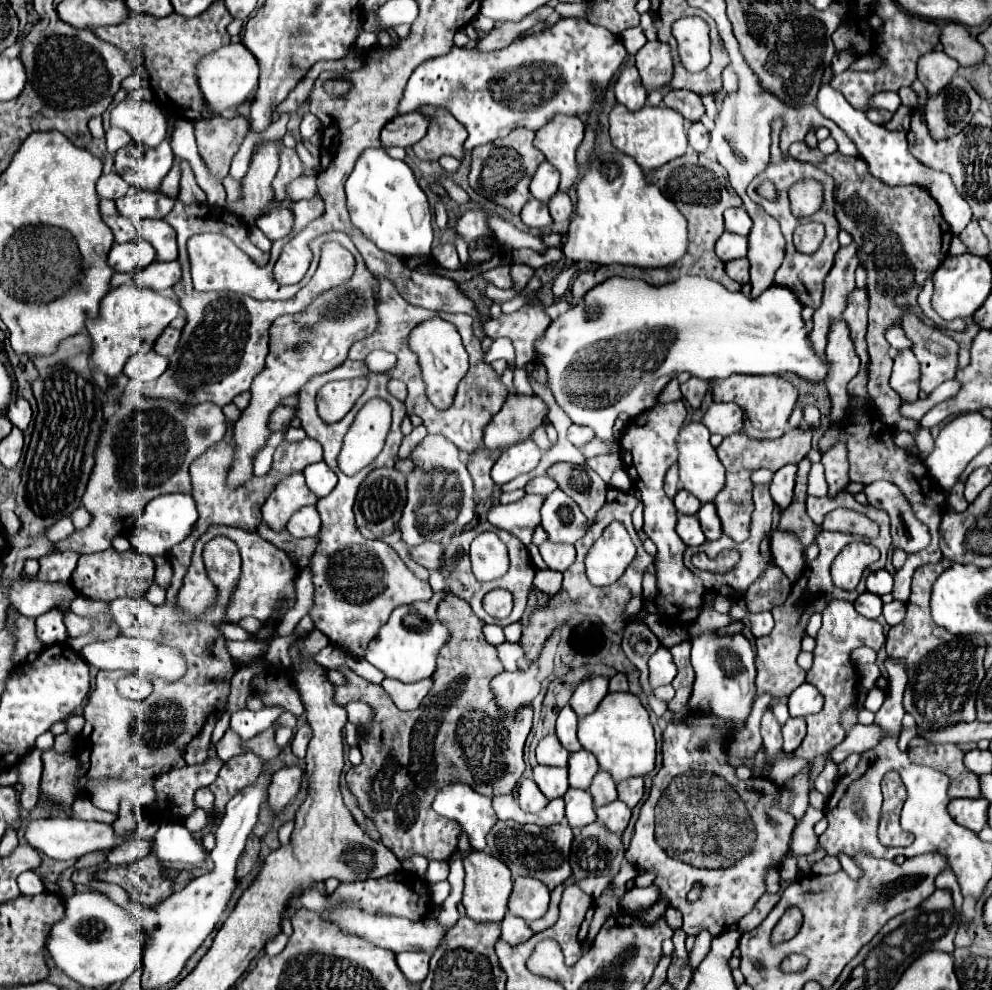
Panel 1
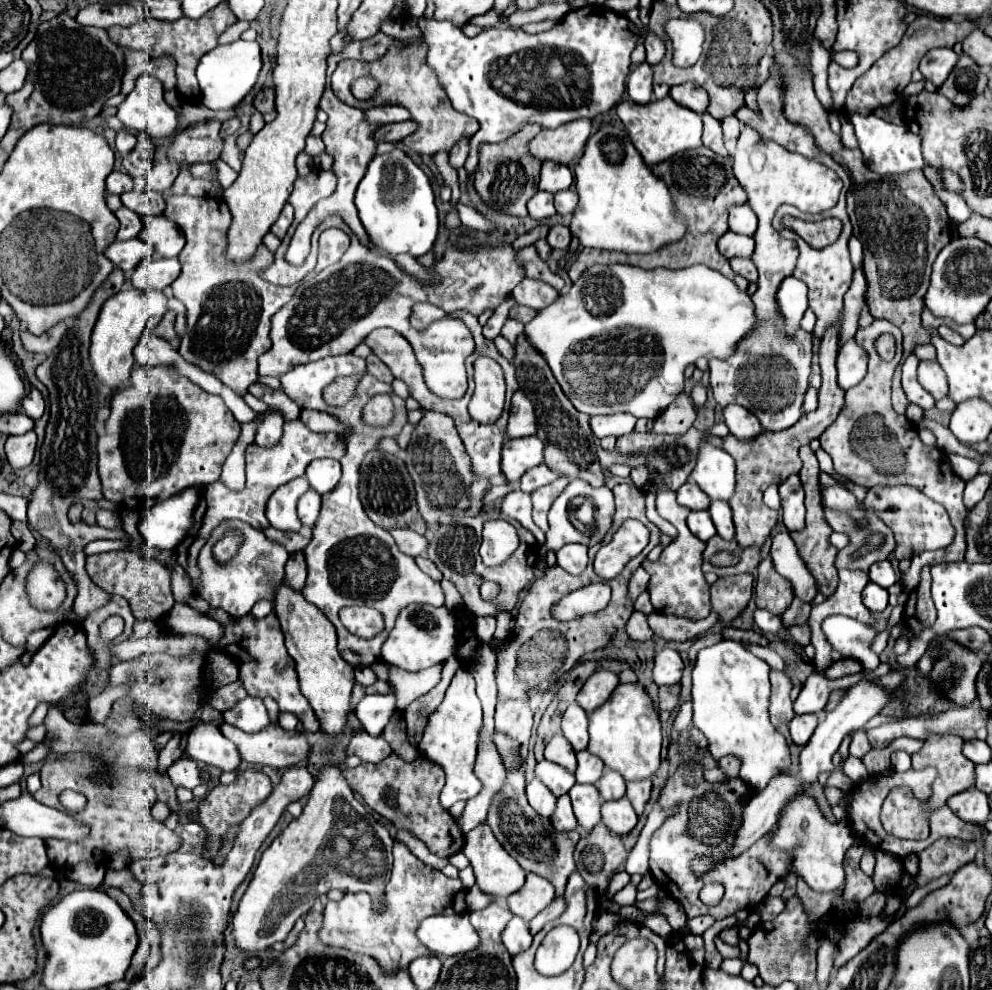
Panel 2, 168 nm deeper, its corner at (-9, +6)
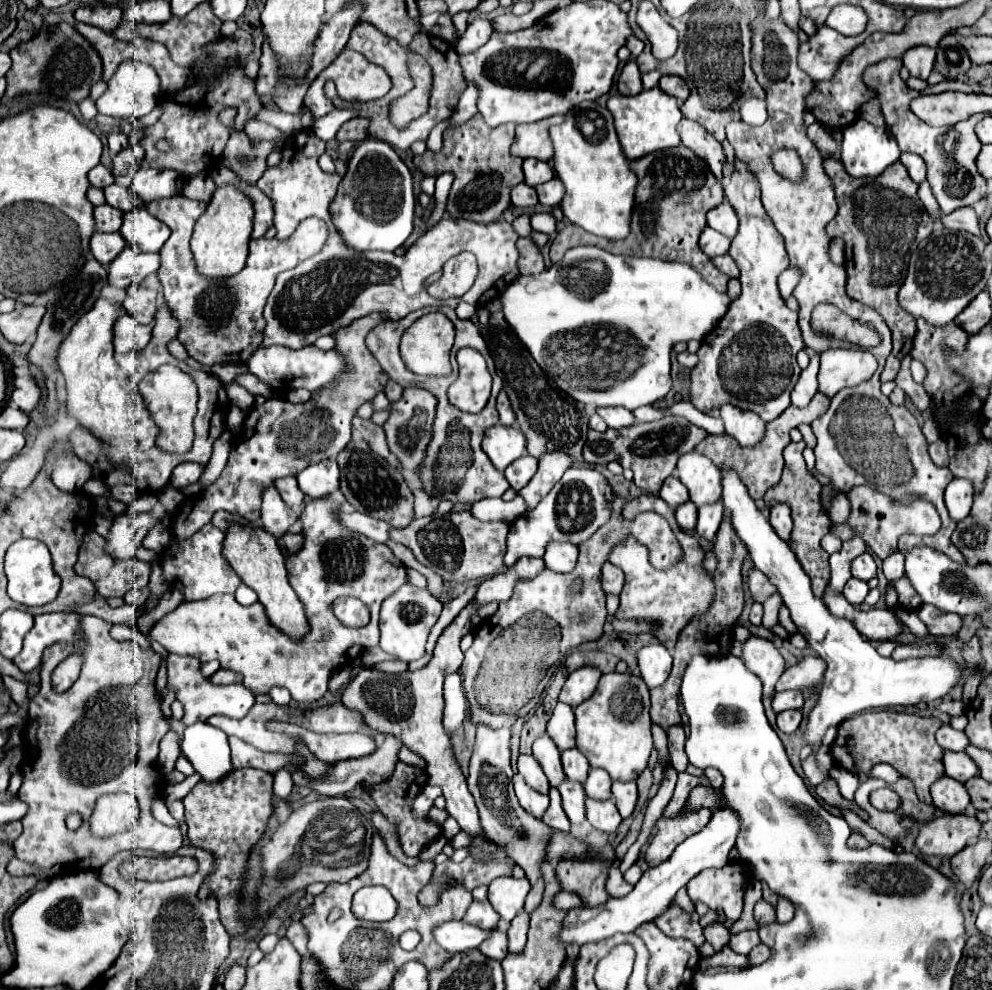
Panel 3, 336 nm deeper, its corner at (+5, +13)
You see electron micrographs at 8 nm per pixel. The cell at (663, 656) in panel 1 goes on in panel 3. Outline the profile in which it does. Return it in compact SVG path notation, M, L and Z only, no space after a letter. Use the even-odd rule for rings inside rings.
M649 644L641 648L637 658L639 658L641 676L649 688L657 688L669 678L673 658L663 644Z

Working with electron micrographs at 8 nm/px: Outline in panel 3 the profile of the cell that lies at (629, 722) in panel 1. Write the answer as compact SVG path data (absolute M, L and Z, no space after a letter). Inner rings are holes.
M619 672L603 674L595 694L575 708L575 720L577 720L577 750L581 750L591 764L589 778L583 784L585 792L593 800L609 800L611 778L621 782L637 780L637 776L647 768L653 750L649 688L643 682L643 678L637 678L633 674Z

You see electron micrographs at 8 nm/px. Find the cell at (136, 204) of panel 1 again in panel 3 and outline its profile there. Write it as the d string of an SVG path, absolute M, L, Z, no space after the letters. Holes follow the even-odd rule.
M111 184L103 192L105 192L105 198L107 198L107 204L119 208L121 212L129 212L129 210L135 208L133 202L131 202L131 196L129 196L129 188L119 186L119 184Z

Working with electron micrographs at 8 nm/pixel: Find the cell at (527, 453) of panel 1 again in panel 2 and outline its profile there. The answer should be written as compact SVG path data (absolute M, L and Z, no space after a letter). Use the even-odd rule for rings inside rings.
M537 435L505 439L501 451L501 471L507 481L517 483L525 471L543 463L543 441Z

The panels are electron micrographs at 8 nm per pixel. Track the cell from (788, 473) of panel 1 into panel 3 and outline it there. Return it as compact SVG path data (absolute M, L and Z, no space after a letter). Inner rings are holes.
M777 504L777 506L773 506L773 508L771 508L769 522L771 522L773 530L779 534L779 538L783 538L785 542L789 542L789 538L791 538L791 530L793 530L793 520L791 520L789 506L785 506L785 504Z

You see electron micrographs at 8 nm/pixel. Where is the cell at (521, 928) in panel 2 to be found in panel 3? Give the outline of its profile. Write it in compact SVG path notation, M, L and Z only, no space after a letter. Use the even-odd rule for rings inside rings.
M495 932L491 940L483 942L479 946L479 952L485 956L485 958L491 958L491 960L503 960L505 954L507 954L507 932Z

